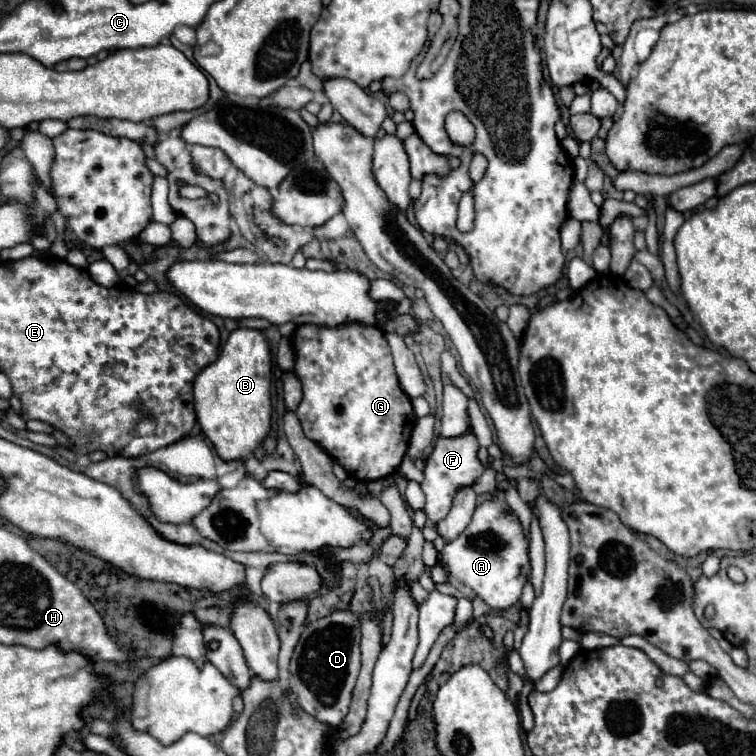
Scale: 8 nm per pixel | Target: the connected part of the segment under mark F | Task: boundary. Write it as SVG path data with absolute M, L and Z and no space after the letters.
M468 429L468 433L462 433L460 437L450 437L450 439L436 437L434 449L426 459L424 481L422 481L422 491L426 495L424 511L426 511L428 519L432 519L434 523L438 523L440 519L444 519L448 515L456 491L462 487L474 485L474 481L484 473L484 465L478 459L478 449L480 449L480 443L472 429Z

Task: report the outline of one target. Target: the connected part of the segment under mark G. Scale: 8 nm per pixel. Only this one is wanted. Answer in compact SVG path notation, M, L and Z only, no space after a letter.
M298 325L290 337L290 343L296 355L294 373L302 381L304 391L302 403L296 409L304 435L318 443L356 481L374 481L392 475L408 451L416 415L410 397L398 383L390 345L384 333L378 327L364 325L342 325L336 329Z

